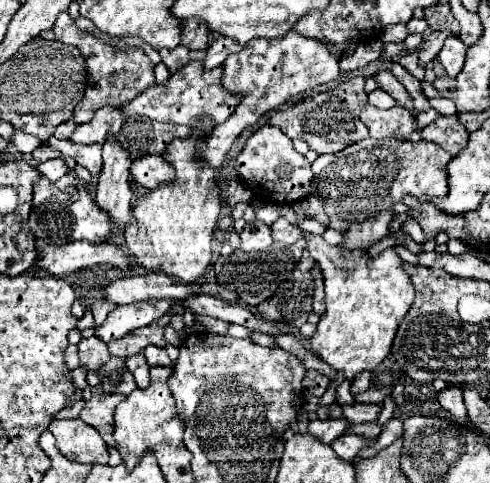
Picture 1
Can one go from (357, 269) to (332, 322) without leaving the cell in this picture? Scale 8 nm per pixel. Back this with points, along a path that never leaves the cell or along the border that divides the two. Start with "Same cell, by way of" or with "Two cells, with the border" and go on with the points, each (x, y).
Same cell, by way of (348, 303)

